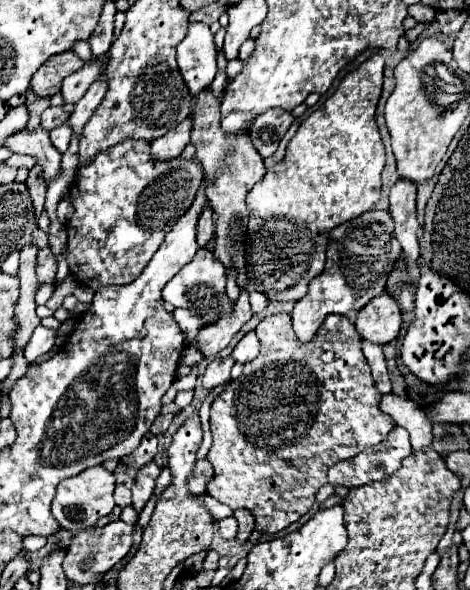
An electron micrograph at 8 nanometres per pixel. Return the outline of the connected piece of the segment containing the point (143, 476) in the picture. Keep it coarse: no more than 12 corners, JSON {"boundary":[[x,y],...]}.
{"boundary":[[154,460],[140,468],[132,506],[142,512],[150,500],[160,468]]}

